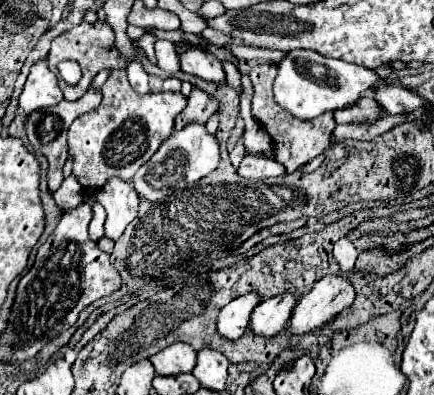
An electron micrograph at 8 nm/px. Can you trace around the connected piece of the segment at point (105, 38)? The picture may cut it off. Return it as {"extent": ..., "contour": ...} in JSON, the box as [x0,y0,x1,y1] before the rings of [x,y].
{"extent":[48,20,126,100],"contour":[[[100,20],[94,22],[94,24],[82,22],[82,24],[74,26],[72,30],[64,32],[64,34],[60,34],[60,36],[56,36],[56,38],[52,40],[52,48],[50,48],[50,54],[48,54],[50,68],[56,72],[56,68],[58,68],[58,64],[60,64],[62,60],[76,60],[76,62],[80,64],[80,68],[82,68],[82,74],[84,74],[82,80],[80,80],[78,84],[74,84],[74,86],[66,84],[66,82],[60,78],[60,90],[64,92],[64,98],[66,98],[66,100],[78,100],[78,98],[88,90],[92,78],[94,78],[100,70],[104,70],[104,68],[126,68],[126,64],[118,60],[118,50],[116,50],[116,46],[114,46],[114,32],[112,32],[112,28],[110,28],[106,22],[100,22]]]}

